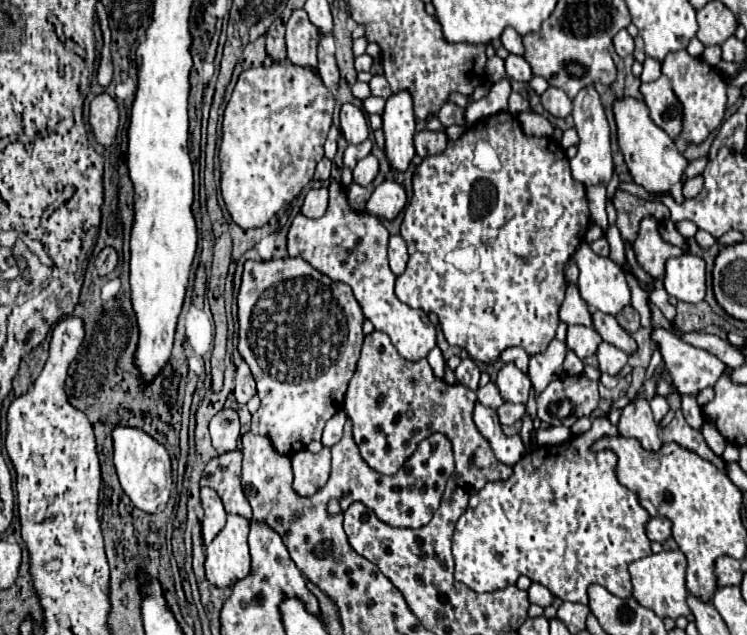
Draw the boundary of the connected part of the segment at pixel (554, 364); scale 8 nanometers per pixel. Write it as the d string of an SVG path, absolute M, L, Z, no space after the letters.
M553 339L549 343L547 351L543 351L539 355L531 355L531 359L529 359L529 375L531 375L535 395L539 395L557 375L561 375L561 363L565 359L567 350L565 342Z

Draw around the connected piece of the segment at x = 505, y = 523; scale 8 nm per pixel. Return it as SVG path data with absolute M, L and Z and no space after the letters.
M597 417L593 419L593 425L587 433L581 433L581 435L571 435L571 439L567 439L565 443L561 445L545 445L545 447L537 447L529 453L525 453L521 457L521 461L517 461L517 465L513 467L513 475L505 481L493 481L493 483L487 483L479 493L475 493L471 499L469 499L469 507L467 511L459 517L457 525L455 525L455 535L453 535L453 557L455 557L455 579L465 583L467 587L471 587L473 591L477 593L489 593L489 591L495 591L495 589L503 589L507 585L515 585L517 577L519 575L527 575L531 581L537 581L541 585L545 585L555 597L559 597L561 601L577 601L577 603L585 603L587 605L587 587L591 583L599 583L603 585L607 591L611 591L613 595L625 599L625 597L631 597L631 581L629 581L629 563L641 559L641 557L647 557L651 555L651 541L647 539L645 535L645 523L649 521L649 513L641 507L637 495L623 487L613 469L617 465L617 455L613 451L601 451L601 453L593 453L589 451L589 445L593 441L597 441L597 437L603 437L603 435L619 435L617 433L617 427L611 425L611 421L607 417Z

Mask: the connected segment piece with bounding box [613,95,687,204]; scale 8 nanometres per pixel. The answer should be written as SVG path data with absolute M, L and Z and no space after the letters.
M625 95L613 101L613 115L615 115L615 125L617 125L617 143L625 157L625 163L629 167L633 181L649 193L669 191L678 204L683 203L685 198L681 195L681 187L683 187L681 173L687 167L687 161L677 151L675 141L651 121L647 105L635 97Z

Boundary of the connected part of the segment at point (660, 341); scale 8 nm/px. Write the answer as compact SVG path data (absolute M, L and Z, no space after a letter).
M653 327L651 331L651 339L653 343L659 347L661 351L661 357L663 357L663 363L665 363L665 369L667 373L671 375L673 379L673 385L675 389L681 393L681 395L691 395L691 397L697 397L699 391L703 391L705 387L713 387L715 381L725 373L725 363L721 363L715 355L707 353L705 349L699 349L699 347L693 347L685 341L681 341L677 335L673 335L671 331L663 329L663 327Z

